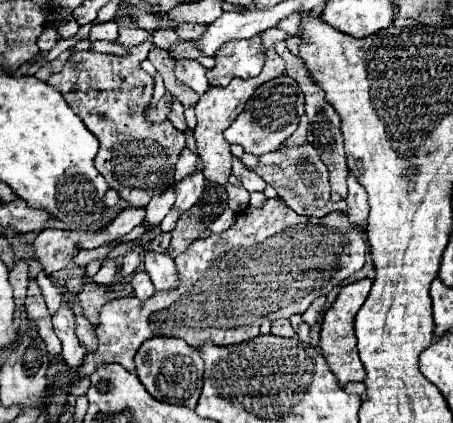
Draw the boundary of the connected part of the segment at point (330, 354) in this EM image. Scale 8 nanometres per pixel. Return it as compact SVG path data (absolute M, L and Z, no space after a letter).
M360 279L356 283L350 283L346 287L340 289L336 301L330 305L330 309L324 313L324 321L322 321L322 331L320 331L320 343L318 347L322 349L322 355L326 357L330 371L336 375L338 385L344 387L350 381L364 381L366 371L364 365L360 363L358 351L356 351L356 337L354 337L354 315L358 313L358 309L362 307L362 303L366 301L368 293L370 293L372 281L370 279Z

